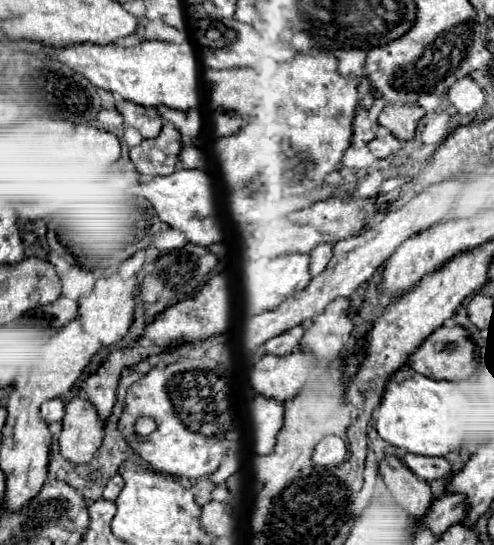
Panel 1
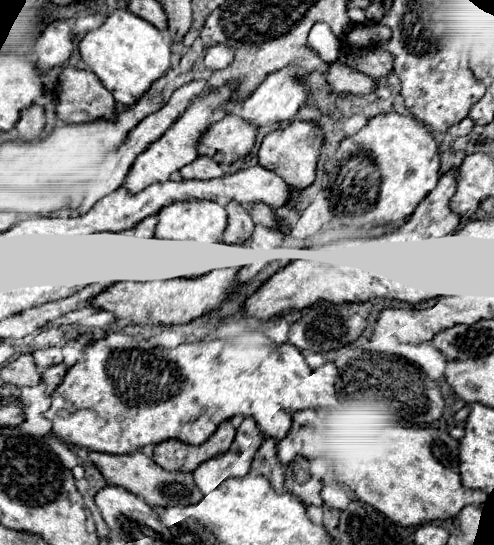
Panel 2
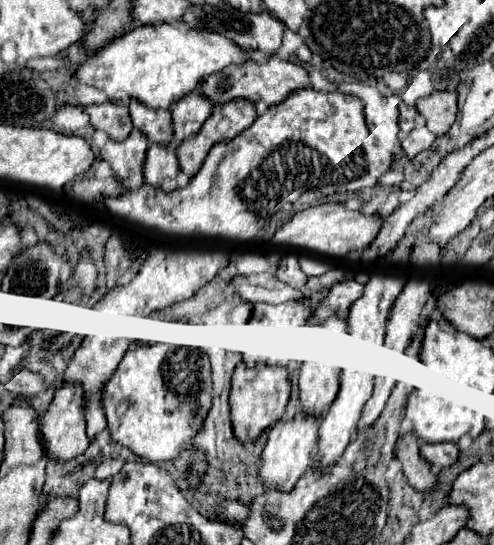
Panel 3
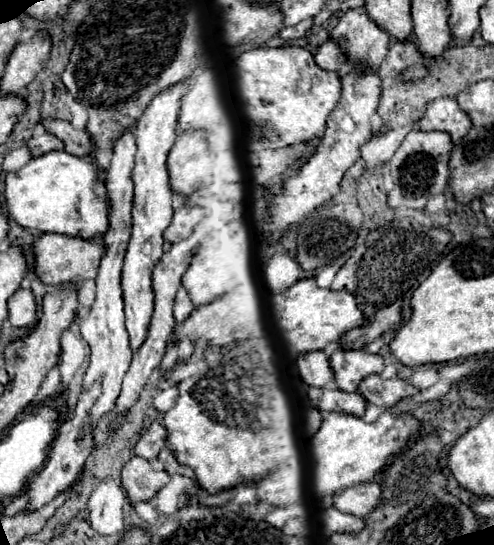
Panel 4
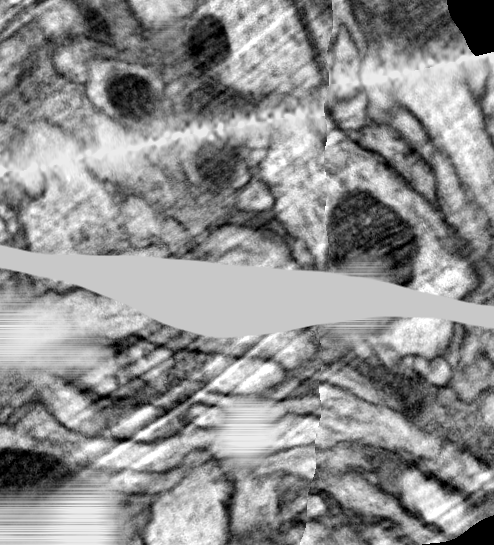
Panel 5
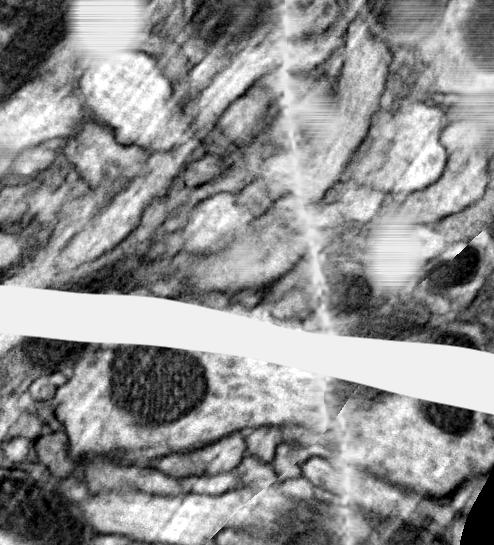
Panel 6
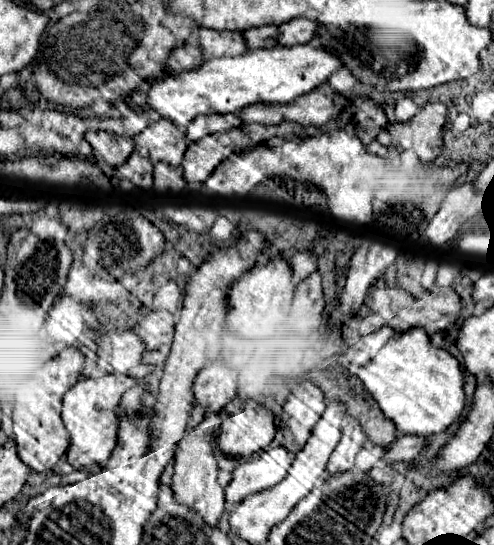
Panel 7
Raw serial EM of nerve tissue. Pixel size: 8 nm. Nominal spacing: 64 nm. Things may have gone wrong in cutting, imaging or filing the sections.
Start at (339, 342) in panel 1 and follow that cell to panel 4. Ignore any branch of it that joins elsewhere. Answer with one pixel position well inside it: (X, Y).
(151, 213)

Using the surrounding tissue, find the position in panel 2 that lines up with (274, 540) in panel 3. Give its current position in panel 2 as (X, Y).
(327, 19)

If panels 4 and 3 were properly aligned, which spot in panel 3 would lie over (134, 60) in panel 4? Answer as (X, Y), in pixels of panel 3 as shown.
(328, 529)

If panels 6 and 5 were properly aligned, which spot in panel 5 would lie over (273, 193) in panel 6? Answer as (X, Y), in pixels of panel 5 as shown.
(165, 356)

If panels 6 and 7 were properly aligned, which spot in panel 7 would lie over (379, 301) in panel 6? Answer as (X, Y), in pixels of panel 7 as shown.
(89, 243)

